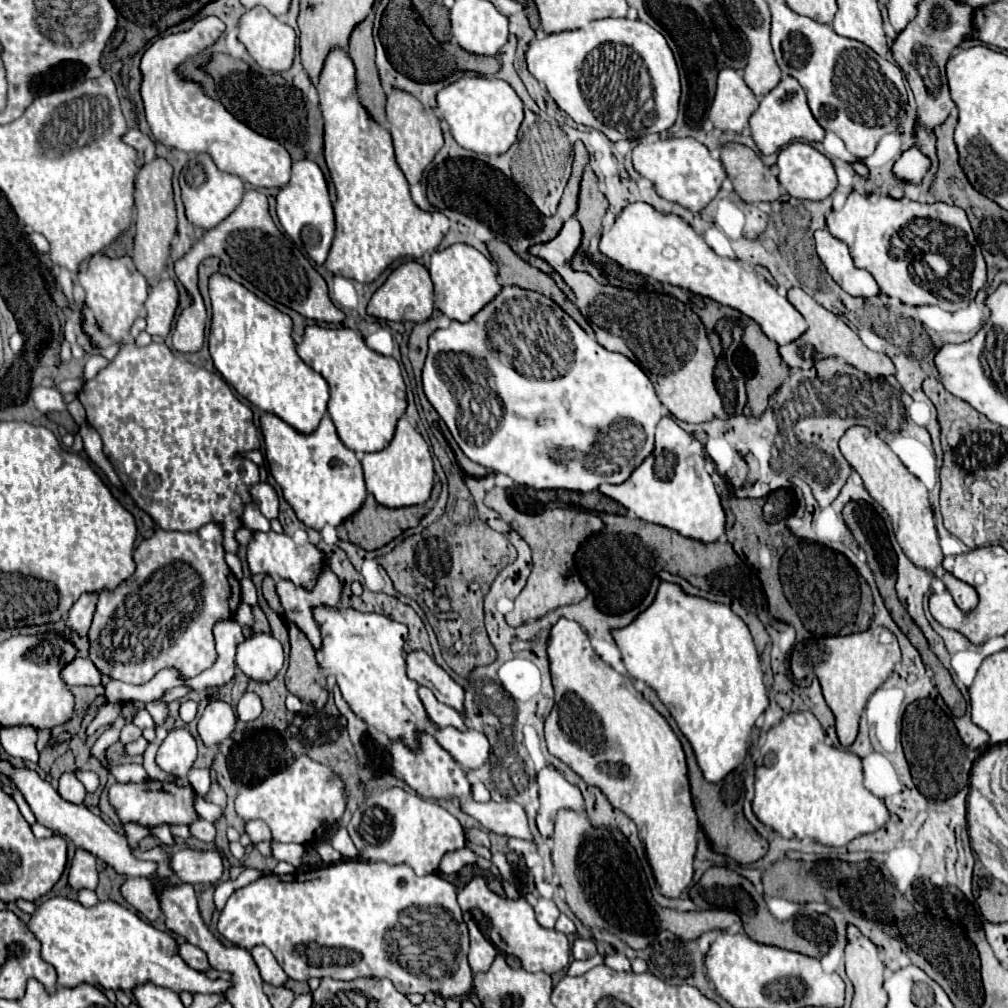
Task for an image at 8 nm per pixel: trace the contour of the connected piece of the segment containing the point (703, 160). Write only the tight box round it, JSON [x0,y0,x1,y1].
[632,138,726,212]

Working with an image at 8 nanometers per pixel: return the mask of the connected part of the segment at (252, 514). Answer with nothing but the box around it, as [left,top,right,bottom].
[242,504,270,532]

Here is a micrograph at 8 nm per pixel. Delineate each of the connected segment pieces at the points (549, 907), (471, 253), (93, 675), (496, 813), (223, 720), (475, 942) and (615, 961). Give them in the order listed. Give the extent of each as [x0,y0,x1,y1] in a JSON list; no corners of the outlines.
[[534,898,560,930],[430,244,502,322],[60,656,100,686],[460,800,534,840],[198,702,236,746],[468,920,498,974],[606,954,630,972]]

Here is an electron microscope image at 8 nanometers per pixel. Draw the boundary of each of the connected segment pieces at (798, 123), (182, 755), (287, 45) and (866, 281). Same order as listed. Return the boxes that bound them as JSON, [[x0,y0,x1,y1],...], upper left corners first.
[[750,76,824,154],[156,728,196,778],[238,6,296,72],[814,230,880,298]]

